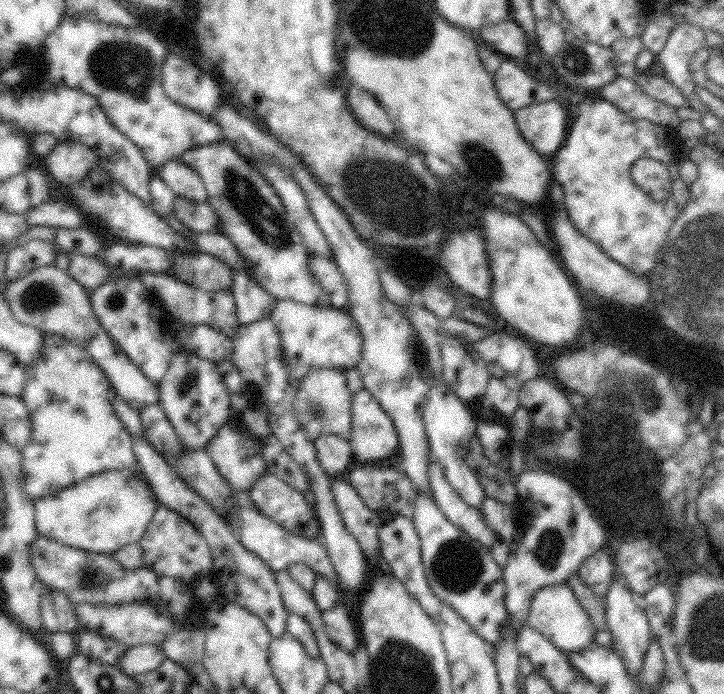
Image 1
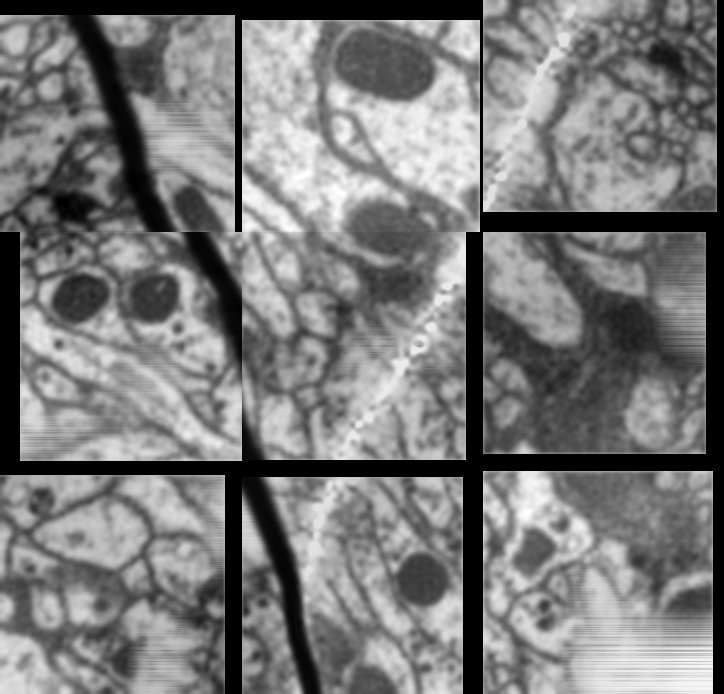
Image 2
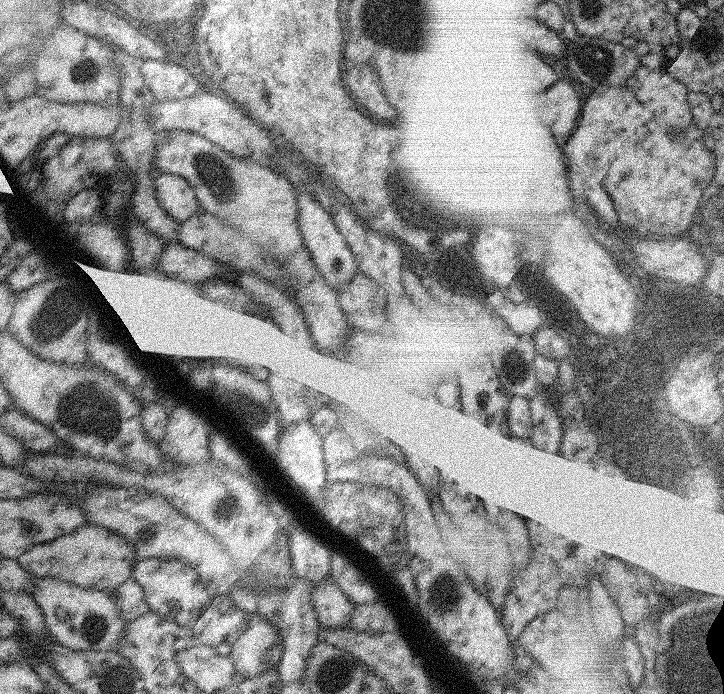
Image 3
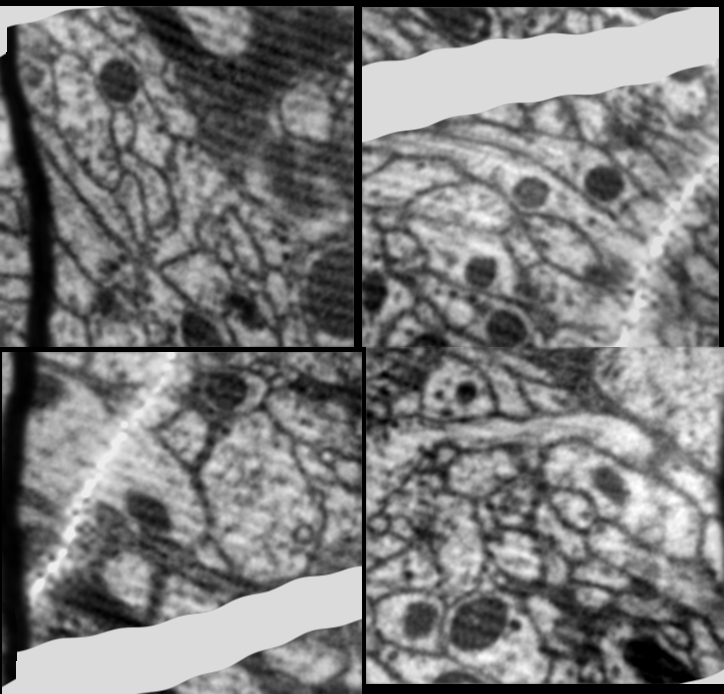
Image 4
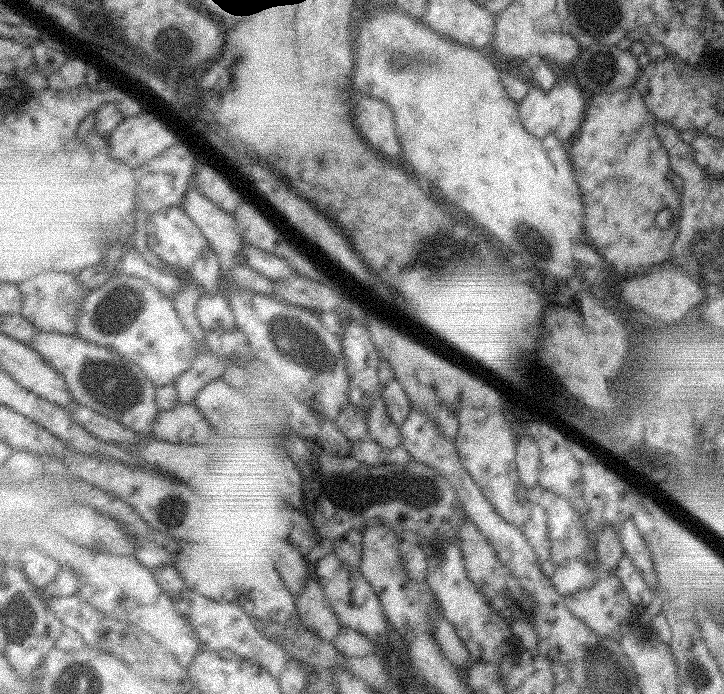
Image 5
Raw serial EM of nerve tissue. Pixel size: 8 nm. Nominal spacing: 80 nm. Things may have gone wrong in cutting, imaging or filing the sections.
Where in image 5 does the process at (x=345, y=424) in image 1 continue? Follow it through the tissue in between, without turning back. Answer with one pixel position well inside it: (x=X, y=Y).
(x=379, y=426)

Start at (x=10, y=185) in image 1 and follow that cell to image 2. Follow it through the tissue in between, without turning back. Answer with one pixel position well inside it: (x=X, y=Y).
(x=40, y=210)

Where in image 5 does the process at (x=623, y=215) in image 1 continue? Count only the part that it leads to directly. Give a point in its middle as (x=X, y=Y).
(x=627, y=180)

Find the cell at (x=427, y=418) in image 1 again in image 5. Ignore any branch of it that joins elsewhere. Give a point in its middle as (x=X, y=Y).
(x=489, y=452)

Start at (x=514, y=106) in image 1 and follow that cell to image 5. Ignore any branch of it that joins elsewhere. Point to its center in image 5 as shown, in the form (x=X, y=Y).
(x=539, y=116)

